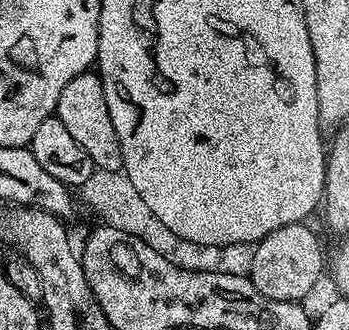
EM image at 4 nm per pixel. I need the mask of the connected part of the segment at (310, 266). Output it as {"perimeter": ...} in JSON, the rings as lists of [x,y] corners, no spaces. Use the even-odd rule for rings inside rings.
{"perimeter":[[[306,222],[280,226],[280,230],[272,230],[272,234],[254,245],[255,258],[249,278],[260,294],[270,300],[302,302],[317,286],[318,279],[324,276],[324,260],[322,264],[322,244],[310,226]]]}

